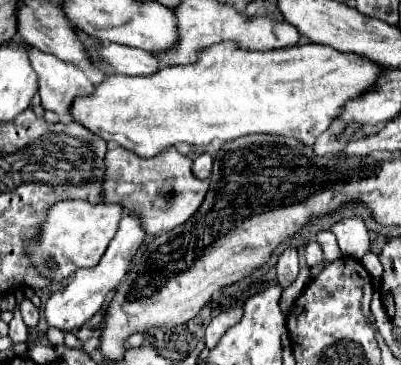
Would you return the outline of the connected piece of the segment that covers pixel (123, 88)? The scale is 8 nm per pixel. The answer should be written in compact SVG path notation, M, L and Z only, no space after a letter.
M227 41L203 49L197 53L197 63L191 65L165 67L153 75L139 77L109 75L99 85L95 85L93 93L75 97L69 111L73 119L91 133L97 133L101 139L113 141L145 159L155 157L165 147L175 143L207 145L213 139L233 141L251 133L297 137L307 147L313 147L315 139L325 129L329 129L333 117L337 117L341 111L341 105L359 93L365 93L365 89L379 77L379 73L381 67L373 65L373 61L365 61L355 53L341 53L325 45L303 43L287 49L259 53L241 49Z

